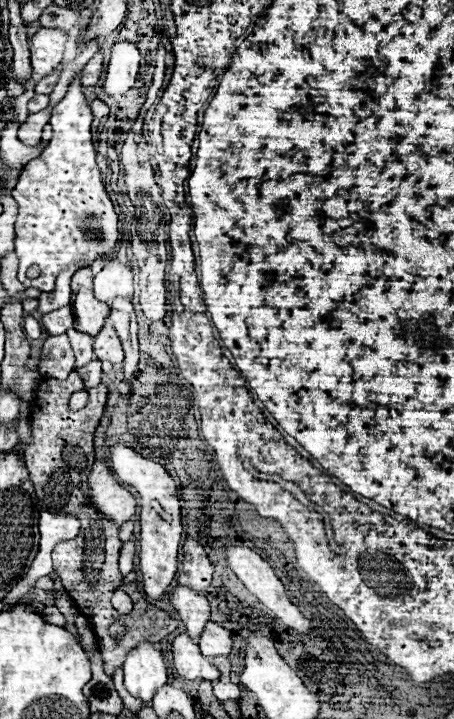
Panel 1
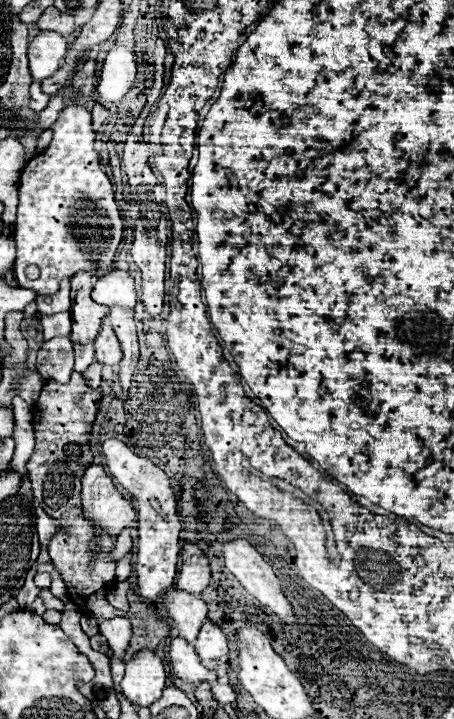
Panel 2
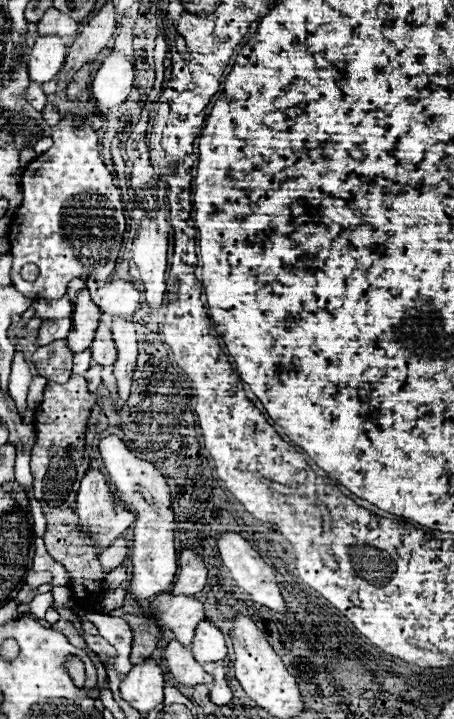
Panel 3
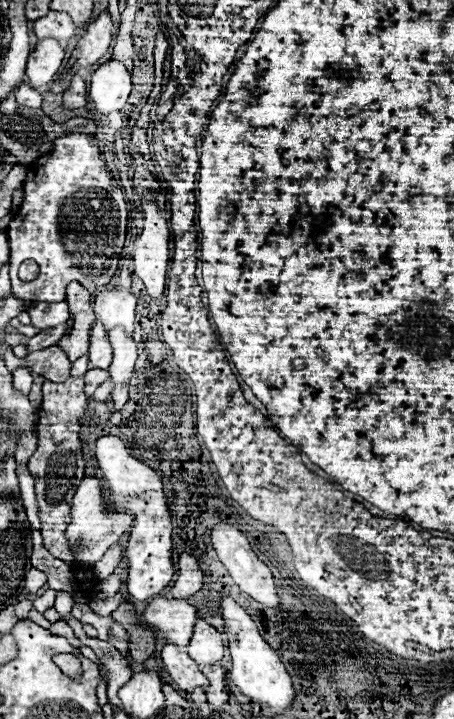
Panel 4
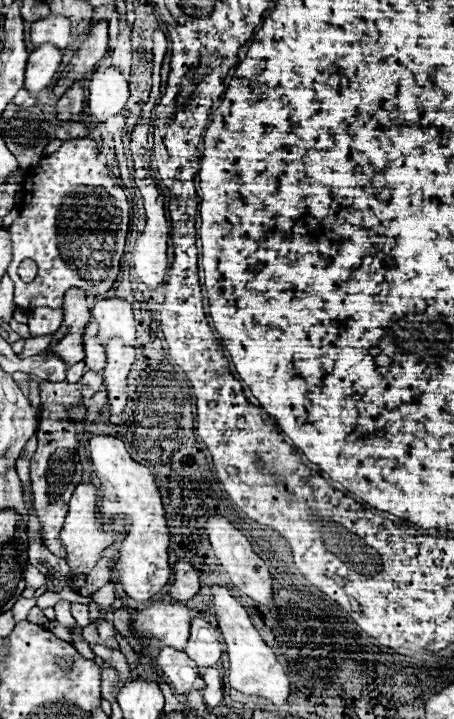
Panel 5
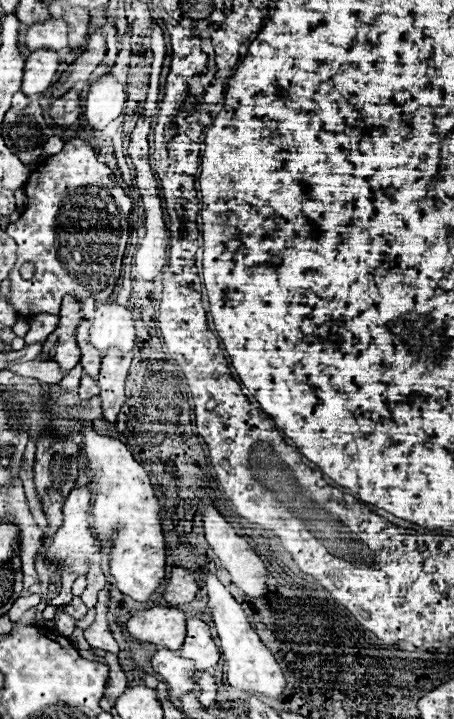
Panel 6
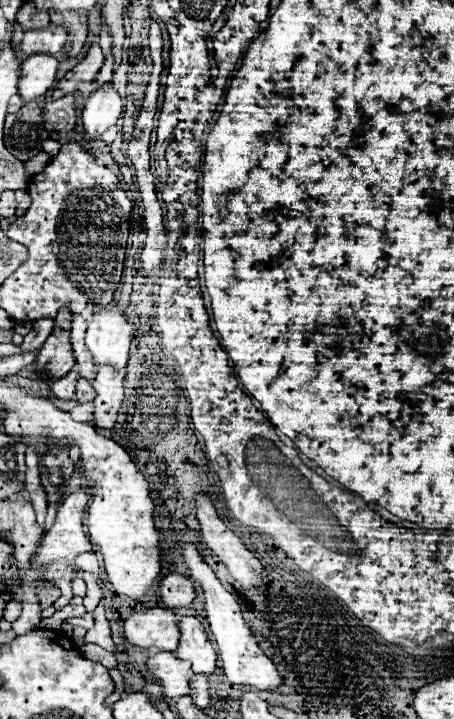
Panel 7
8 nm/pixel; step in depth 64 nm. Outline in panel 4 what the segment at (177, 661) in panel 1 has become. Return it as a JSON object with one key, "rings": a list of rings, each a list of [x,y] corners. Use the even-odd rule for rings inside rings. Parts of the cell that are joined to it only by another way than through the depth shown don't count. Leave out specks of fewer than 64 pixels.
{"rings":[[[166,644],[162,648],[162,662],[172,682],[178,684],[180,690],[192,692],[196,686],[208,686],[208,678],[182,648],[174,644]]]}

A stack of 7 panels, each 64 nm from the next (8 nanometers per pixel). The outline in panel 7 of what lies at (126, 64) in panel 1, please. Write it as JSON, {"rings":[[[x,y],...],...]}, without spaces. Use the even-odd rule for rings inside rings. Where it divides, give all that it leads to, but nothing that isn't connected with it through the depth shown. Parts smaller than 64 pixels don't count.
{"rings":[[[112,86],[96,88],[86,100],[82,110],[82,120],[88,138],[96,140],[100,134],[104,134],[106,128],[116,124],[120,114],[122,114],[122,98],[118,90]]]}

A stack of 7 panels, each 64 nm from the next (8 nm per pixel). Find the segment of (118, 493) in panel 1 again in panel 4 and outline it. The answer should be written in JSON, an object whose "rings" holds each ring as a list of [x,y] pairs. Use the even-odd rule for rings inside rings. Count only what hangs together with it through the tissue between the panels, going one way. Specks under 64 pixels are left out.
{"rings":[[[86,476],[74,494],[72,522],[68,524],[68,530],[66,530],[68,540],[72,542],[72,550],[76,550],[76,560],[96,564],[104,556],[104,552],[110,546],[114,546],[130,526],[132,526],[130,514],[120,514],[120,512],[108,510],[108,504],[104,502],[104,488],[102,488],[100,478]]]}

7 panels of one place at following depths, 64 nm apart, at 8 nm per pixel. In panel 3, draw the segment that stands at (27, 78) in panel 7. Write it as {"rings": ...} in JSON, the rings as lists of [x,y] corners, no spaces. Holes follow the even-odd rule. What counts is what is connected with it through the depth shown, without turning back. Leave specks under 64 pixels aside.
{"rings":[[[38,36],[34,46],[28,48],[26,60],[28,60],[28,74],[32,82],[44,84],[54,80],[54,76],[60,72],[66,58],[66,44],[60,36]]]}

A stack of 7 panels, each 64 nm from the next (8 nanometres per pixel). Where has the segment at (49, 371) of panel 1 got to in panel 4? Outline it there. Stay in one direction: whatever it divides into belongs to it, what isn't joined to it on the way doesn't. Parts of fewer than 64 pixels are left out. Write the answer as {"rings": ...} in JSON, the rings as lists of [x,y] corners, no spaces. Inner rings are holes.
{"rings":[[[58,344],[50,346],[48,350],[42,350],[42,352],[32,352],[24,360],[18,360],[12,354],[12,350],[2,350],[2,356],[4,356],[10,372],[18,366],[24,366],[24,368],[32,370],[34,374],[40,374],[52,382],[66,382],[70,378],[70,360]]]}

